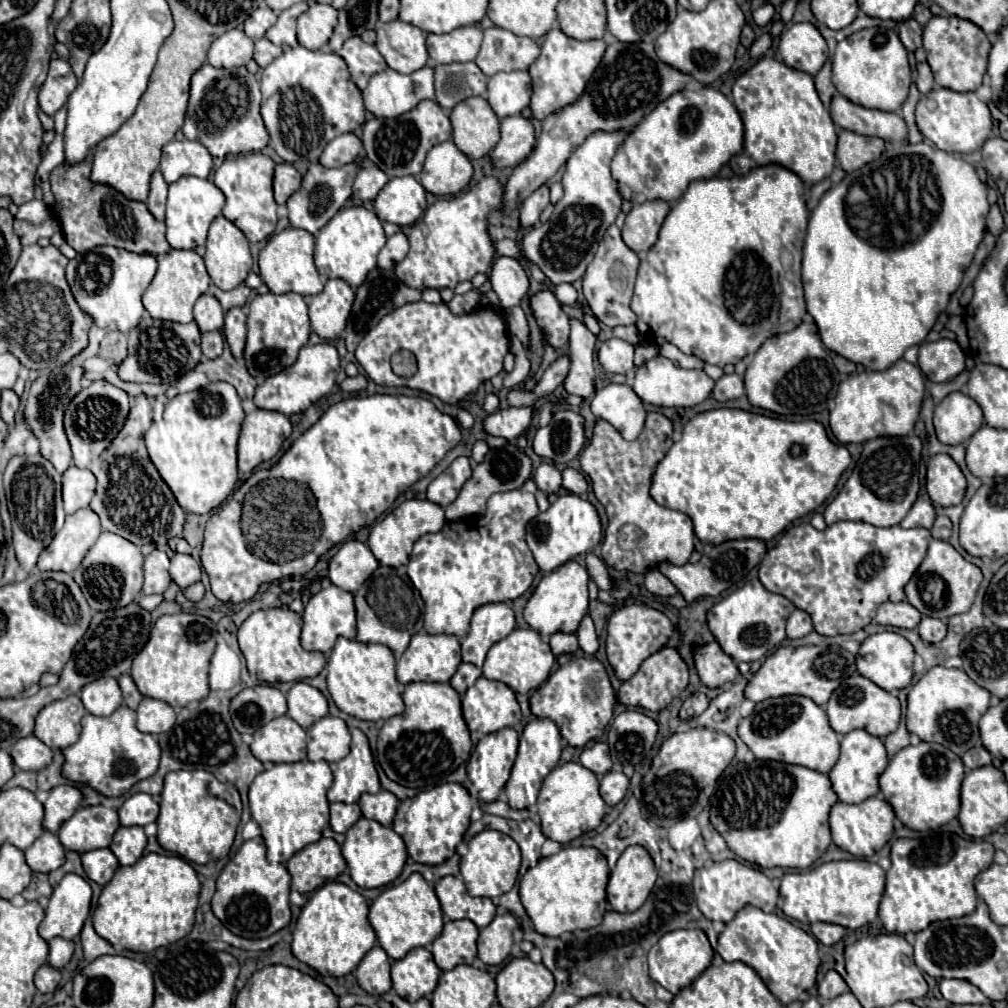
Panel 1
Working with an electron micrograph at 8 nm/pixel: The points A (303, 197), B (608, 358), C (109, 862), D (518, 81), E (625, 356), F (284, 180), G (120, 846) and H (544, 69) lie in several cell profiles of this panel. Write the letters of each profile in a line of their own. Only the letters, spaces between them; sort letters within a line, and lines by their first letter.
A
B E
C
D
F
G
H

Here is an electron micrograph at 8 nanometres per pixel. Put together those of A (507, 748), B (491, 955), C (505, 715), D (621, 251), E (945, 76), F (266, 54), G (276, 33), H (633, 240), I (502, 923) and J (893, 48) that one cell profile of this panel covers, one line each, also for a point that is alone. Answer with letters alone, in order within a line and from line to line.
A
B I
C
D
E
F
G
H
J

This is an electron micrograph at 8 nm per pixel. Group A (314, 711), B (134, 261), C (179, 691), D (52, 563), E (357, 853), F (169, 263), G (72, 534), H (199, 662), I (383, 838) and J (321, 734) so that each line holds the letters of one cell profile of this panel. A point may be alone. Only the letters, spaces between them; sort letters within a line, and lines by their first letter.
A
B
C H
D G
E I
F
J

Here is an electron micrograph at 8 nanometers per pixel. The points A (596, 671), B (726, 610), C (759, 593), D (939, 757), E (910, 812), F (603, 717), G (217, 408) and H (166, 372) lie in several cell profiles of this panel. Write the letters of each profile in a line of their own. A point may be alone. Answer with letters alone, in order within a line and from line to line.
A F
B C
D E
G
H

